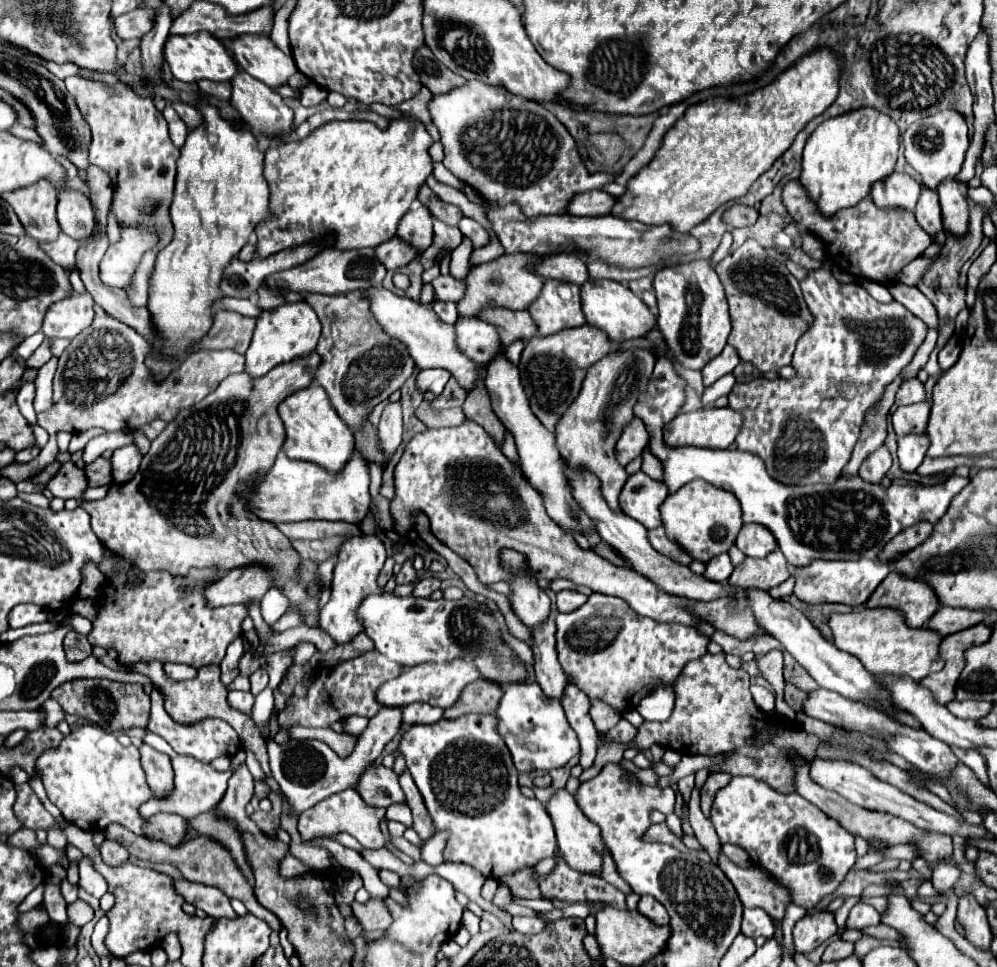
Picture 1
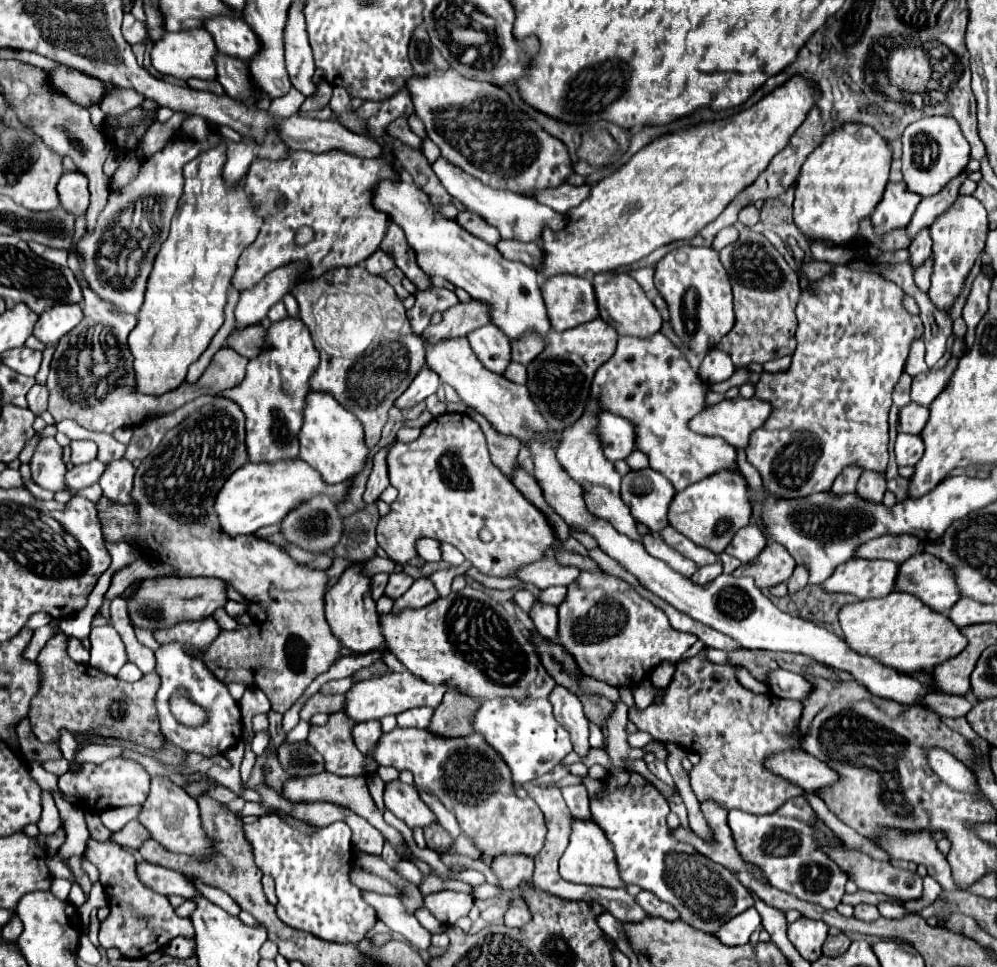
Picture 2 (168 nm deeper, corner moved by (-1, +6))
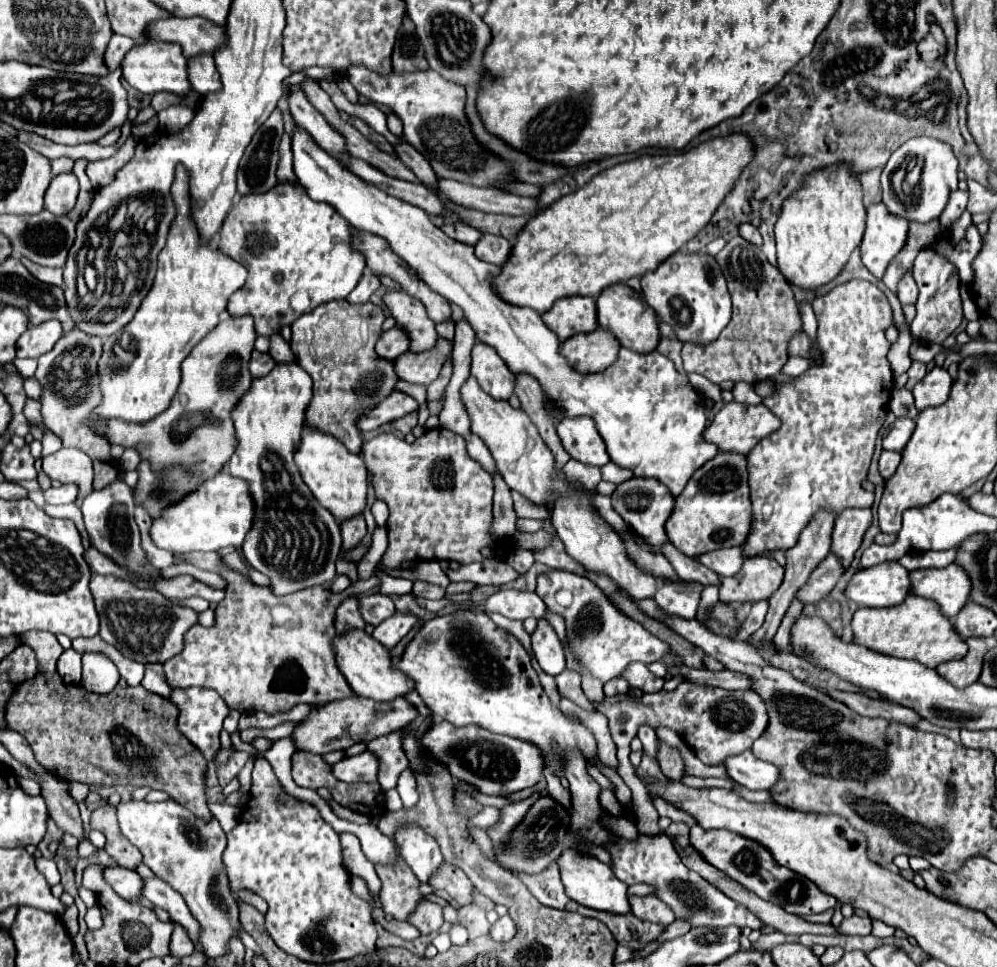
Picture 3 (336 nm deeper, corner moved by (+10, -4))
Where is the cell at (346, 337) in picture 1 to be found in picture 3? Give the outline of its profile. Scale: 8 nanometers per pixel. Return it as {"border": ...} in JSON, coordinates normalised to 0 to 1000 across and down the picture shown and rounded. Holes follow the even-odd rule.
{"border":[[[337,309],[301,326],[293,334],[293,365],[315,394],[315,408],[307,423],[307,435],[345,456],[353,468],[361,468],[365,460],[363,448],[357,442],[359,433],[385,415],[401,394],[395,375],[377,367],[385,330],[383,317],[373,311],[353,315],[347,309]]]}

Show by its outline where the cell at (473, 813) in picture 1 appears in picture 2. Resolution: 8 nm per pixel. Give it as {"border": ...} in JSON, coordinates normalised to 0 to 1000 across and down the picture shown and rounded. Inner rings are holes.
{"border":[[[394,754],[380,762],[372,783],[378,791],[412,797],[416,812],[438,822],[458,845],[464,861],[470,863],[484,882],[492,886],[503,882],[525,882],[533,886],[545,876],[549,861],[545,841],[535,826],[517,824],[511,793],[482,760],[442,764],[428,754]]]}

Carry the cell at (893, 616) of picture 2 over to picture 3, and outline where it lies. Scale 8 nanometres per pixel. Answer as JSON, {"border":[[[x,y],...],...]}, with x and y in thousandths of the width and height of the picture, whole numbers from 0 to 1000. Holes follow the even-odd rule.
{"border":[[[911,615],[899,628],[861,630],[855,638],[855,655],[857,655],[855,665],[867,667],[875,673],[895,677],[901,681],[915,681],[933,692],[953,681],[965,681],[971,673],[969,665],[961,659],[955,644],[943,636],[941,628],[935,622],[917,615]]]}

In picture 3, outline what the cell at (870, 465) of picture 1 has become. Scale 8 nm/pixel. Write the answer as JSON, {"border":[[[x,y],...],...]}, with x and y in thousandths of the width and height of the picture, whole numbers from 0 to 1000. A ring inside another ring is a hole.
{"border":[[[873,524],[867,526],[847,526],[839,535],[837,551],[835,551],[835,572],[847,580],[847,586],[851,586],[857,578],[857,572],[861,570],[867,551],[871,549],[875,541],[875,528]]]}

